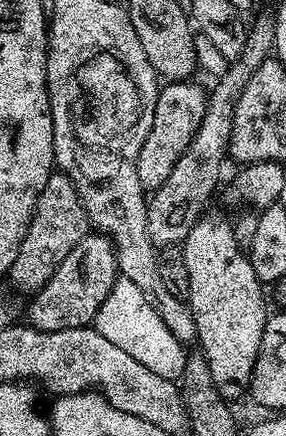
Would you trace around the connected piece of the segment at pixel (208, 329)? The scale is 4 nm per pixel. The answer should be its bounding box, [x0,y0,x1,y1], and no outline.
[181,216,268,399]

